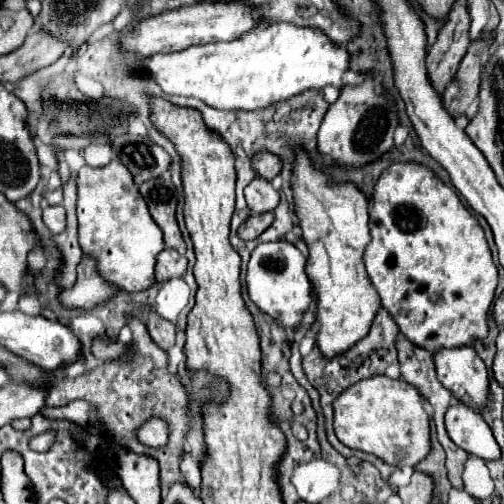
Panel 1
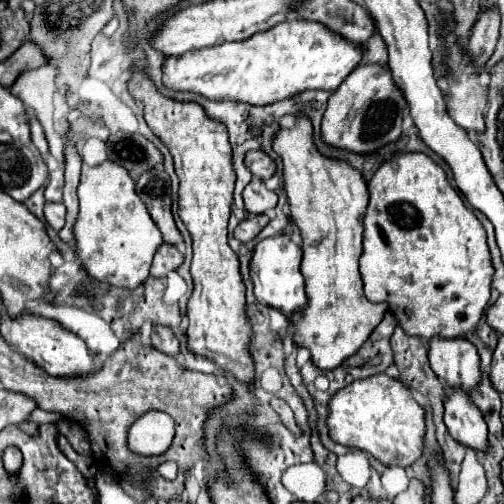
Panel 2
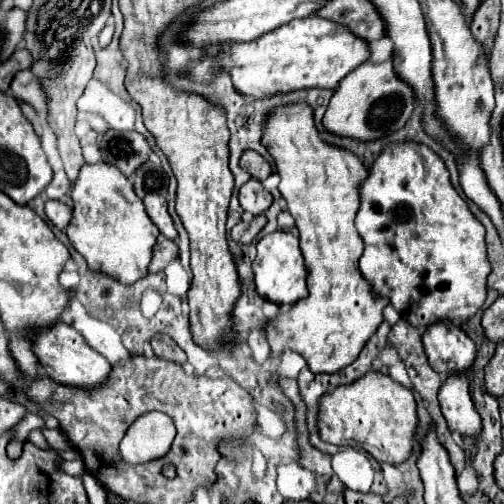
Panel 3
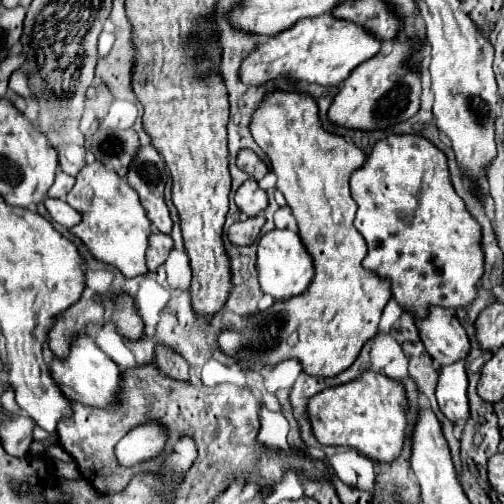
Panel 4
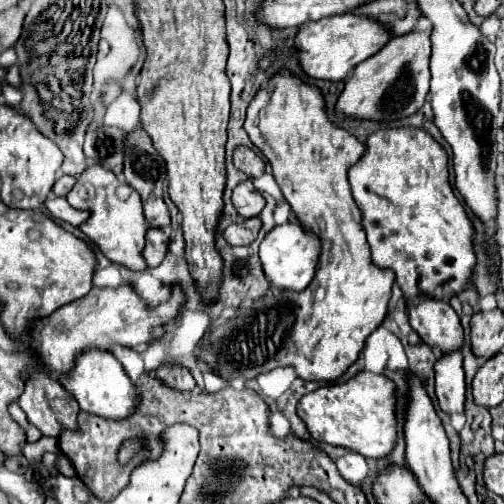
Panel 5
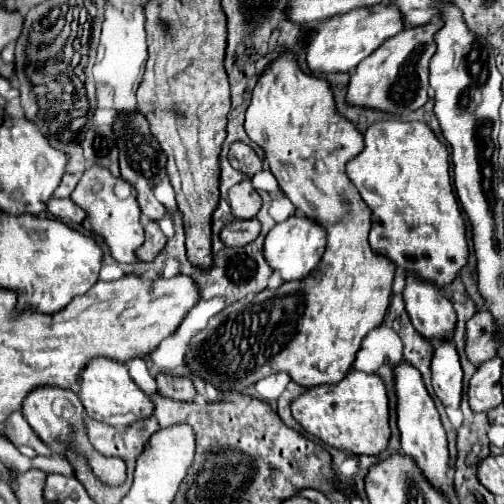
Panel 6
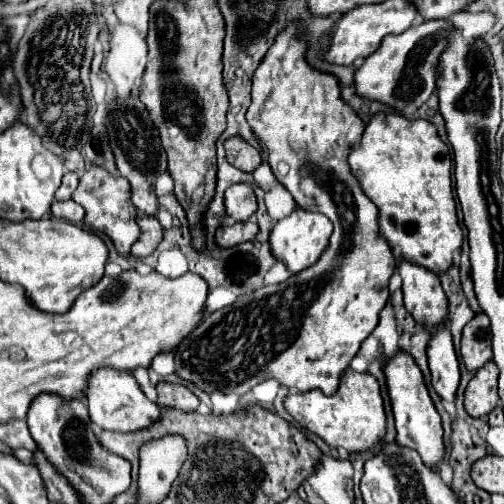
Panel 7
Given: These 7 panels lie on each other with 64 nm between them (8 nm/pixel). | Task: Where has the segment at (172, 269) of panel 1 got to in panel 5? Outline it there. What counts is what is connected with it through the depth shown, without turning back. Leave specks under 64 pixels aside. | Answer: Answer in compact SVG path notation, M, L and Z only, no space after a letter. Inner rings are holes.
M150 228L146 232L146 246L144 246L144 260L148 266L158 266L168 250L168 236L160 228Z

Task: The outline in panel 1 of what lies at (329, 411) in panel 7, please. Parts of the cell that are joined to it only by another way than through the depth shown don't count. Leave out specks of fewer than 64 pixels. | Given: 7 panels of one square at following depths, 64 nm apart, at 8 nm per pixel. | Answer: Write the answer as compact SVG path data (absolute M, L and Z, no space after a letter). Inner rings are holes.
M384 374L346 388L334 400L334 434L344 446L374 454L390 466L416 466L430 452L430 422L418 390Z

